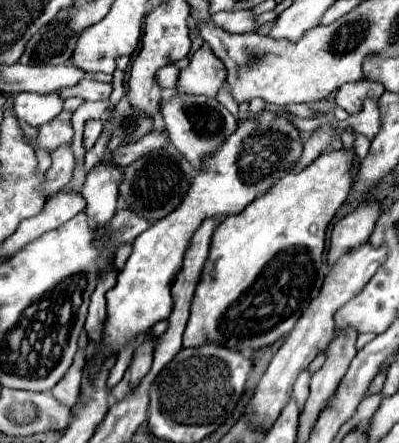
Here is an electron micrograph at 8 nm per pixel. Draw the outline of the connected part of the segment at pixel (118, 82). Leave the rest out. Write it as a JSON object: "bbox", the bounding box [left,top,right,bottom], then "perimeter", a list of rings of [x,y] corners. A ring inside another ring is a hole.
{"bbox":[109,69,125,111],"perimeter":[[[116,69],[113,73],[112,80],[113,90],[109,97],[109,111],[113,111],[119,100],[125,94],[124,89],[124,71]]]}

